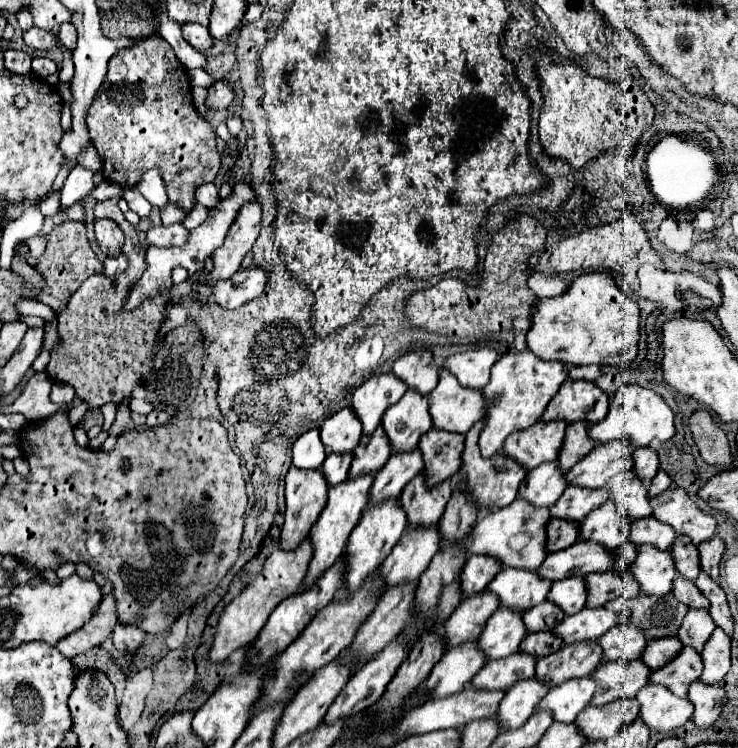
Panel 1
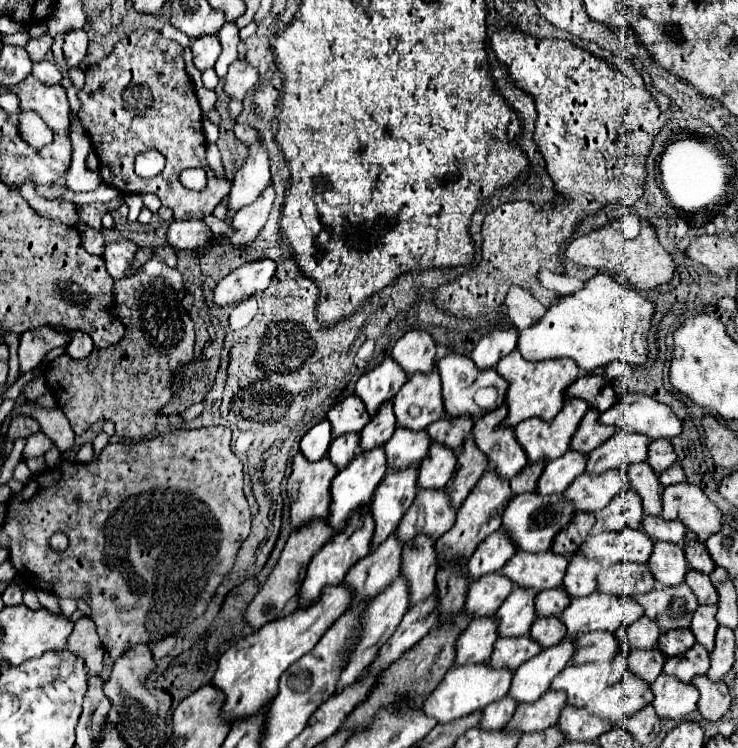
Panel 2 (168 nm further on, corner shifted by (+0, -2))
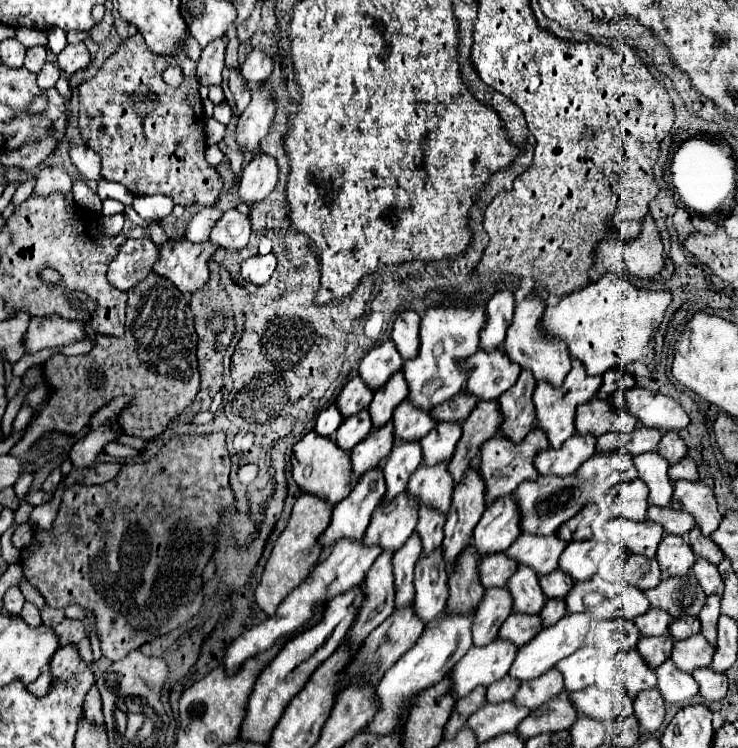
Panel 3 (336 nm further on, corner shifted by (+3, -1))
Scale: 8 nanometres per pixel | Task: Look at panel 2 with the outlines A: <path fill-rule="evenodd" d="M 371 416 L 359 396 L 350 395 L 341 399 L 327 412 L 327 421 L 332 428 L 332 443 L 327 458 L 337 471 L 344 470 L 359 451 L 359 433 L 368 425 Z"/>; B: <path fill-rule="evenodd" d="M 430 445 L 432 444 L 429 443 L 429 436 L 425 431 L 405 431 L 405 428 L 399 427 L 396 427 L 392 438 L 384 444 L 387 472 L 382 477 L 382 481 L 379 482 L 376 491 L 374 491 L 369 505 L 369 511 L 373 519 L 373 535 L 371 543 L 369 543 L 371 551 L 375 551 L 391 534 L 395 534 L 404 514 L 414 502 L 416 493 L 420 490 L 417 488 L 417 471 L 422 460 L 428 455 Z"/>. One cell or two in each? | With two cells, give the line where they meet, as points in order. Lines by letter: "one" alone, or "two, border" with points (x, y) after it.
A: two, border (358, 434), (342, 434), (333, 439)
B: two, border (418, 467), (412, 466), (402, 470), (387, 471)

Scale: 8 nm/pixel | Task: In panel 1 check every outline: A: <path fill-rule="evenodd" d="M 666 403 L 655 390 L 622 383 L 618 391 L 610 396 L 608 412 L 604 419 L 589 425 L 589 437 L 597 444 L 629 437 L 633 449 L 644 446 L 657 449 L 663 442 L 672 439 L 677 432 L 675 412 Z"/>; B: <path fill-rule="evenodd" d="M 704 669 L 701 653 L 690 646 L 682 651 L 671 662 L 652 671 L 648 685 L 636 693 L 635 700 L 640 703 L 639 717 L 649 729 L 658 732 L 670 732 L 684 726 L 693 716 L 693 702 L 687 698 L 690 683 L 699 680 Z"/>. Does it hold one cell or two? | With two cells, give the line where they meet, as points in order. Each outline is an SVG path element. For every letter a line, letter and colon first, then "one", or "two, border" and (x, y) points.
A: one
B: two, border (649, 683), (661, 684), (677, 695), (686, 697)

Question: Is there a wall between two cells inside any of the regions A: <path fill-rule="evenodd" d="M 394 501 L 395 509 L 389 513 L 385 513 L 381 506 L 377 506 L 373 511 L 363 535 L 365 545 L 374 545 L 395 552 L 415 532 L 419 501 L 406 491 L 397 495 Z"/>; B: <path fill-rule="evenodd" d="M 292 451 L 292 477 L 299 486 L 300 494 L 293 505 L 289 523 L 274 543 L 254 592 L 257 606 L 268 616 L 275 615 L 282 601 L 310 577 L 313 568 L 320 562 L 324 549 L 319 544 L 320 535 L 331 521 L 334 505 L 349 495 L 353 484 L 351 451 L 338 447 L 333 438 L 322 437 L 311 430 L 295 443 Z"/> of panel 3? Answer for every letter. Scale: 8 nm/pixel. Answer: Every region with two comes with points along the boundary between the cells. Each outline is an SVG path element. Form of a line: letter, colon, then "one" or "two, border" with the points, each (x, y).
A: one
B: two, border (300, 492), (309, 491), (320, 495), (333, 505)

